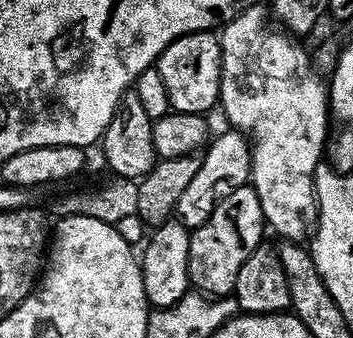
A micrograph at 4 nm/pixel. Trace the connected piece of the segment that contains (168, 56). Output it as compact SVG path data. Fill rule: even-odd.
M214 31L191 32L188 36L177 38L159 55L157 67L169 90L169 102L176 112L210 113L211 107L219 104L219 83L223 50L221 40Z

